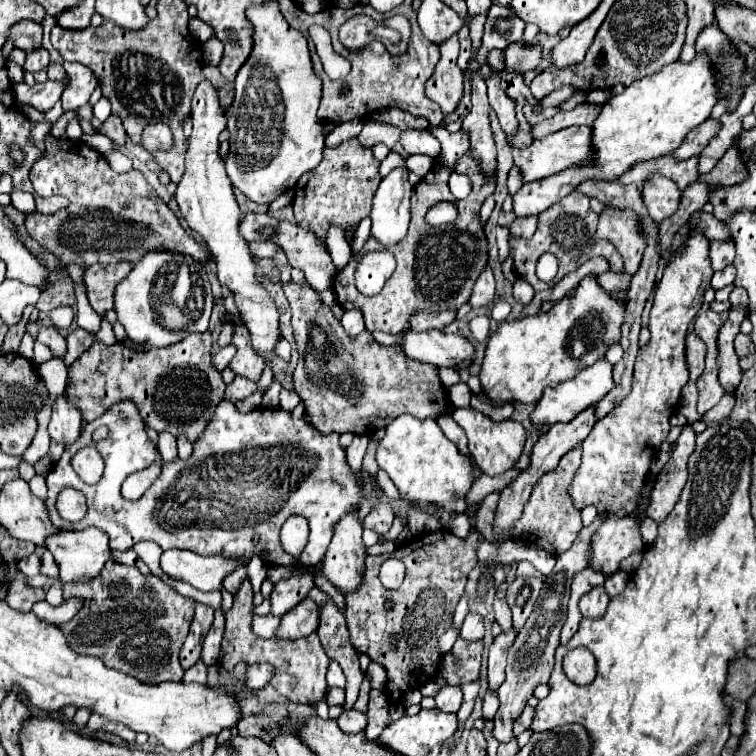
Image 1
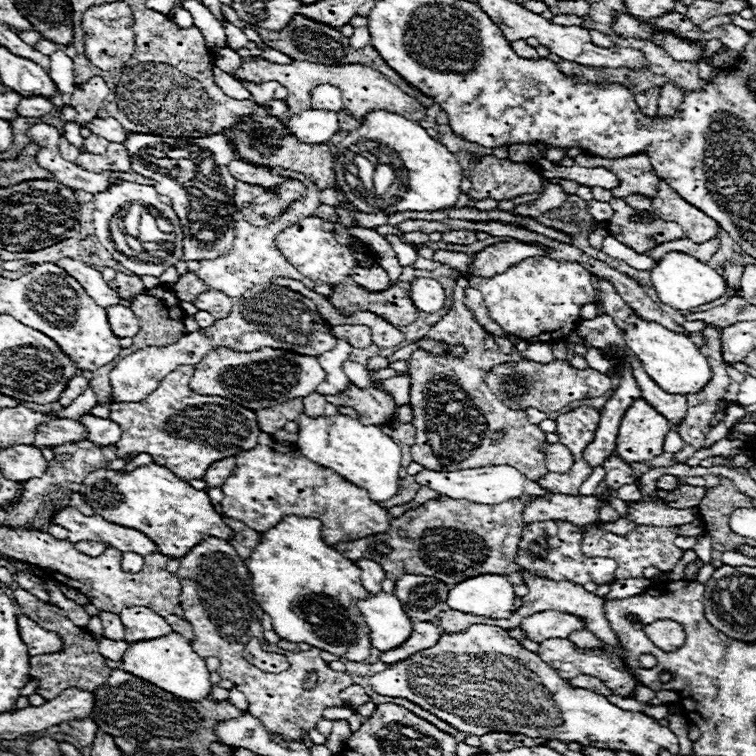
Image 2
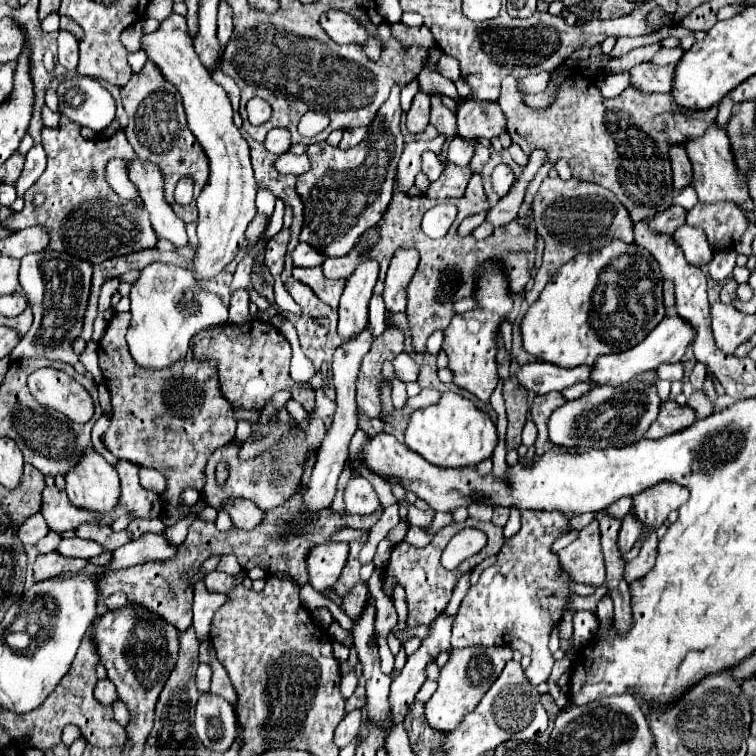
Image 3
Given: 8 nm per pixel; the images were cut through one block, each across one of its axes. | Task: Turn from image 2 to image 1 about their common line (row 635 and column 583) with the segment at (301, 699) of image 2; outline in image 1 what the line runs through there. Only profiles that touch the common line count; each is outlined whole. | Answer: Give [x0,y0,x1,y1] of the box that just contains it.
[510,192,622,292]

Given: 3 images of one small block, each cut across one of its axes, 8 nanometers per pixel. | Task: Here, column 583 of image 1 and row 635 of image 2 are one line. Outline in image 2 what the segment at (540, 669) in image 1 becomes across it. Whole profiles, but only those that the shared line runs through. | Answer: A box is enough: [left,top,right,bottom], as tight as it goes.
[522,612,586,642]

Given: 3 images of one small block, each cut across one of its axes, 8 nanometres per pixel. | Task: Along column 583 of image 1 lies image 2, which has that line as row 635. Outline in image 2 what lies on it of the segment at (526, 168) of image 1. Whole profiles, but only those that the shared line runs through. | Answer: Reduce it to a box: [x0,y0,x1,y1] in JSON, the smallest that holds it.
[120,608,172,644]

